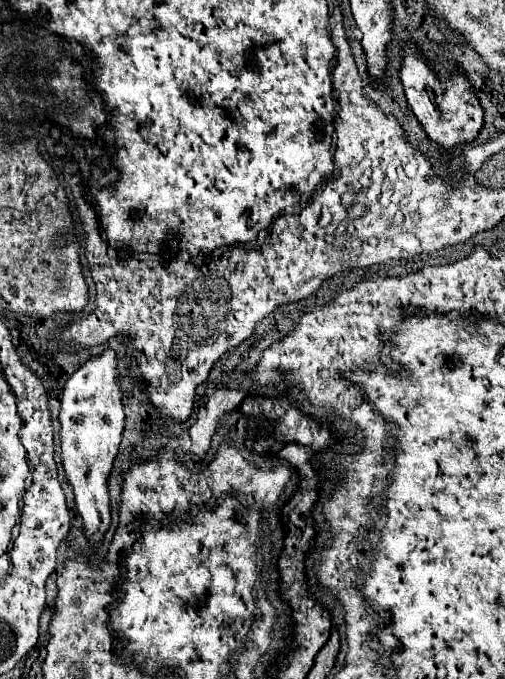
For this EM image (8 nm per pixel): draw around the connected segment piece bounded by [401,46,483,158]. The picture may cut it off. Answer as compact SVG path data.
M407 46L401 68L401 82L405 88L407 102L419 124L423 126L427 138L443 150L441 158L449 158L457 144L471 142L477 138L483 126L483 108L479 106L479 100L473 90L469 90L469 82L465 82L461 74L451 76L449 82L439 82L429 64L421 56L417 56L415 46Z

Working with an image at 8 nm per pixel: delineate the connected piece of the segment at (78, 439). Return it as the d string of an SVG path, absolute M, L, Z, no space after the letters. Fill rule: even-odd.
M107 348L99 356L89 358L65 382L61 394L61 448L67 482L73 486L75 504L83 518L85 536L99 544L111 524L107 478L113 468L123 432L123 392L119 388L119 356Z

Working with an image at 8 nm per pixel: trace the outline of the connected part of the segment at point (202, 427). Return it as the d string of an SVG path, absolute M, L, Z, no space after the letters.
M215 388L215 392L209 392L203 396L203 404L197 410L197 420L189 428L191 434L191 456L193 460L201 460L205 452L209 450L211 436L215 434L217 424L221 422L223 414L229 410L235 410L247 394L239 392L235 388Z

